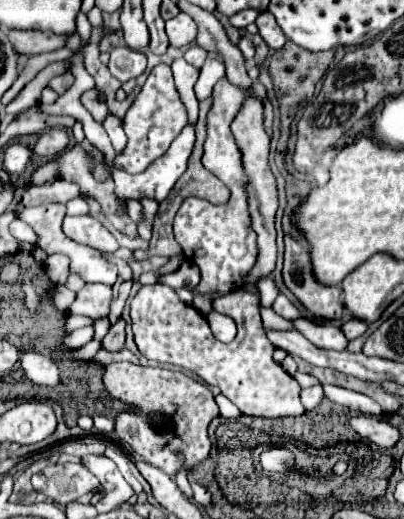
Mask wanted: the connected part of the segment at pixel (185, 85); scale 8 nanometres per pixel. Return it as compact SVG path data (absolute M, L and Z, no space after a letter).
M185 59L173 61L171 69L173 69L173 75L175 75L175 85L177 85L177 89L179 89L179 93L181 93L181 99L183 99L183 103L185 103L187 111L189 111L189 123L195 125L195 123L197 123L197 111L199 111L197 105L199 105L199 101L197 101L197 97L195 97L193 85L197 83L199 71L197 71L193 65L189 65Z

